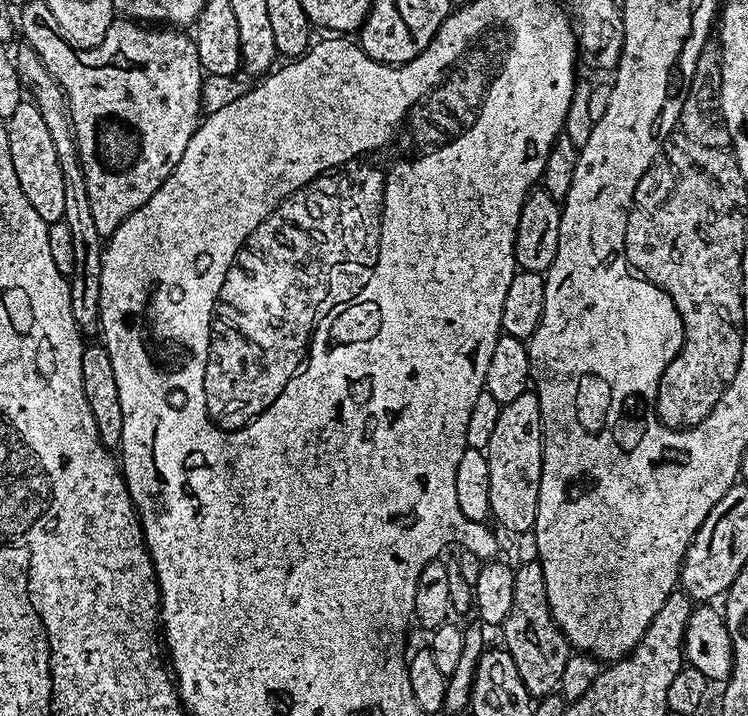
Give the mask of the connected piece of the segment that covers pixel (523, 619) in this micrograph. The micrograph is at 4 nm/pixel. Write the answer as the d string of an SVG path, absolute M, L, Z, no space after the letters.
M539 560L526 561L515 569L513 578L513 601L510 612L502 625L504 631L503 647L513 658L519 677L533 698L548 696L559 689L562 670L570 655L568 639L552 617L546 598L546 578L542 574Z

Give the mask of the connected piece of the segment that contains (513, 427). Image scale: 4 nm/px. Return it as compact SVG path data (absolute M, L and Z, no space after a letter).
M535 391L518 394L514 402L506 402L498 414L498 423L494 425L494 435L486 449L489 462L489 506L491 519L496 519L506 531L512 534L531 532L536 526L538 514L538 490L542 482L542 458L544 457L544 434L540 422L540 403Z

